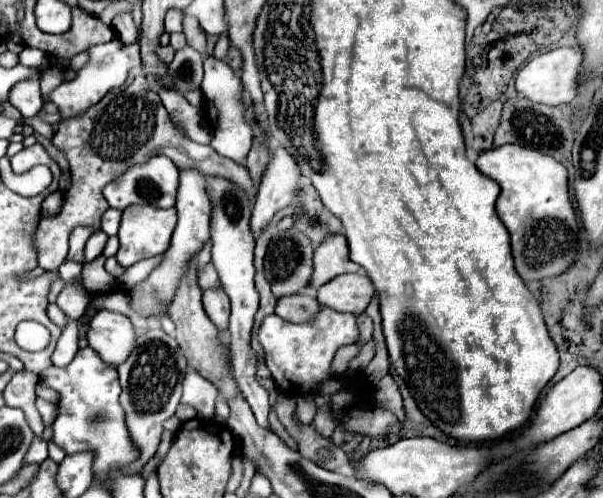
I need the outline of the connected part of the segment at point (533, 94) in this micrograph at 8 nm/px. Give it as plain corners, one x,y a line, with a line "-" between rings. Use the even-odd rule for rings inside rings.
559,47
547,53
541,53
533,57
525,67
517,73
515,89
519,95
523,95
529,101
543,103
543,105
561,105
561,103
571,103
575,99
575,83
579,77
579,65
581,65
581,49
569,49
569,47

